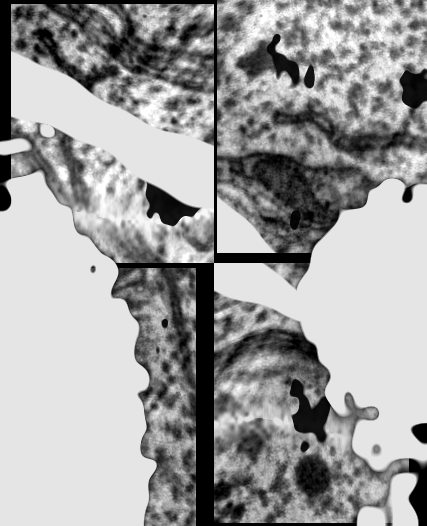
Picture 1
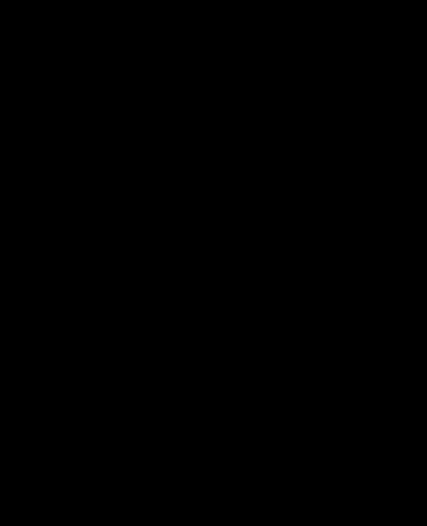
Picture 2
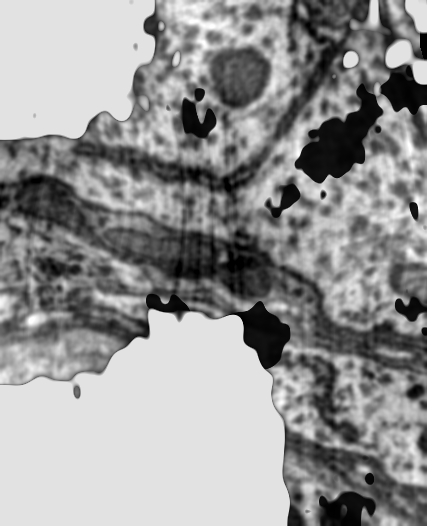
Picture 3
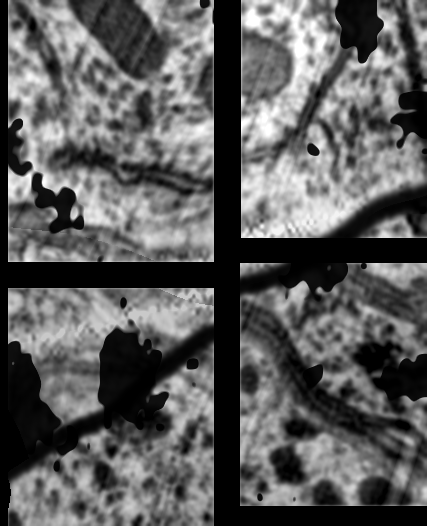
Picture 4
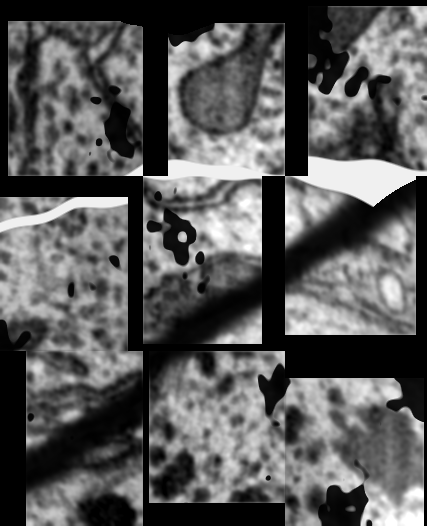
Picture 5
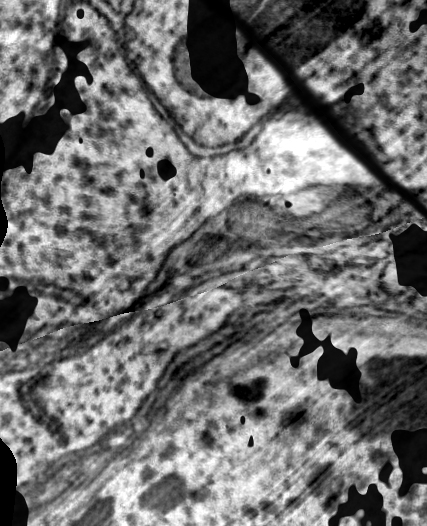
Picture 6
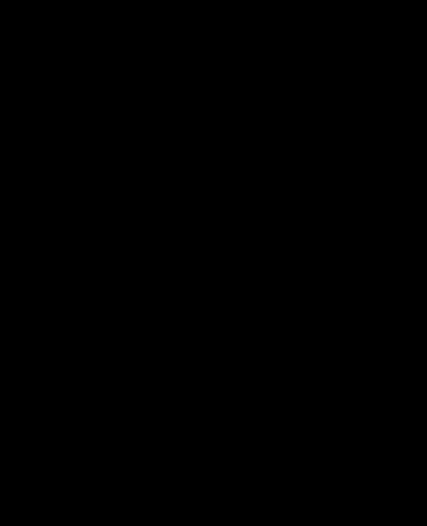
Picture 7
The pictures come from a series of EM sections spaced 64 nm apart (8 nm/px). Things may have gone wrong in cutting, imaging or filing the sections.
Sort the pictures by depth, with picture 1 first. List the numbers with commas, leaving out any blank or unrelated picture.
1, 3, 4, 5, 6

